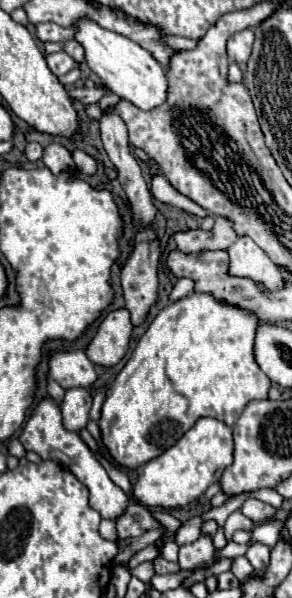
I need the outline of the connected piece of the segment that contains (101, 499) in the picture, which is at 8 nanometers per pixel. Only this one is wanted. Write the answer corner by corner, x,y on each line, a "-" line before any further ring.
44,397
36,409
32,411
32,415
26,419
18,441
24,445
24,449
38,453
42,459
50,459
56,463
62,463
64,467
68,467
90,491
90,507
96,509
102,517
108,519
116,519
118,515
124,513
124,507
128,505
128,495
110,481
106,469
96,461
94,453
88,449
88,445
80,439
78,433
64,429
62,425
62,415
60,415
60,407
56,405
56,401
52,397

